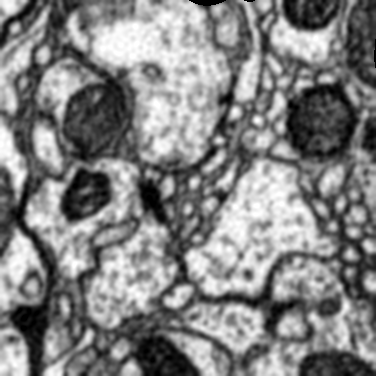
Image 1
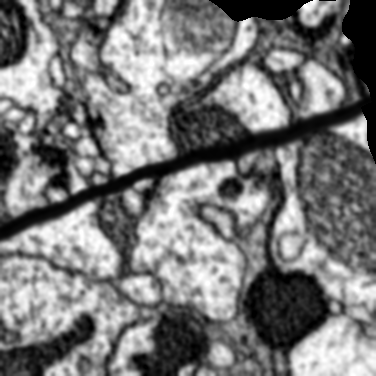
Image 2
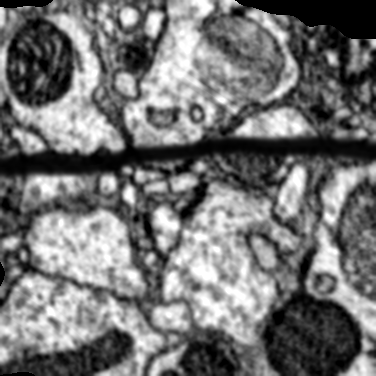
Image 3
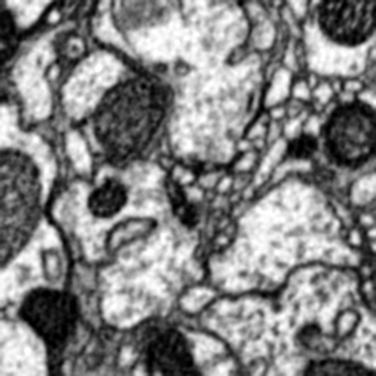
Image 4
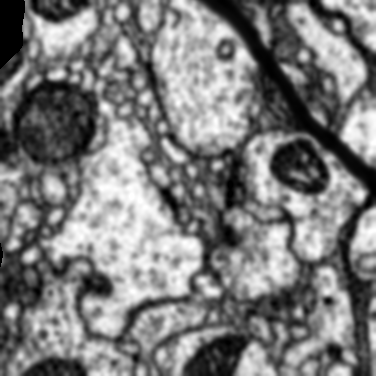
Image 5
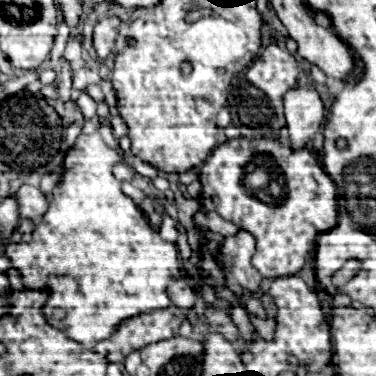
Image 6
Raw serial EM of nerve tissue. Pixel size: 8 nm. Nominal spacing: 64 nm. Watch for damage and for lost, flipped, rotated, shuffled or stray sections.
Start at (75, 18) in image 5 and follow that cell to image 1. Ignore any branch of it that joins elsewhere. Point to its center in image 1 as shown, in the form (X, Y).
(308, 0)

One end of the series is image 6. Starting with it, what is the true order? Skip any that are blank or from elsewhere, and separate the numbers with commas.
6, 5, 1, 4, 2, 3

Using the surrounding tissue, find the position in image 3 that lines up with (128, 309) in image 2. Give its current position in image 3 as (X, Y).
(156, 335)

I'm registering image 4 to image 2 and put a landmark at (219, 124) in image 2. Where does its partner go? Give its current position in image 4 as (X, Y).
(129, 100)

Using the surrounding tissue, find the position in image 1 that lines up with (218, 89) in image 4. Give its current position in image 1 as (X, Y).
(185, 87)

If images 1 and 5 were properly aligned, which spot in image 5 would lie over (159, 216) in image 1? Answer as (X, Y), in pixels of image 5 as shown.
(226, 201)

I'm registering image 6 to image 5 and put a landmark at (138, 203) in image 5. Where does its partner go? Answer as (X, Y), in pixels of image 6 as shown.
(109, 213)

